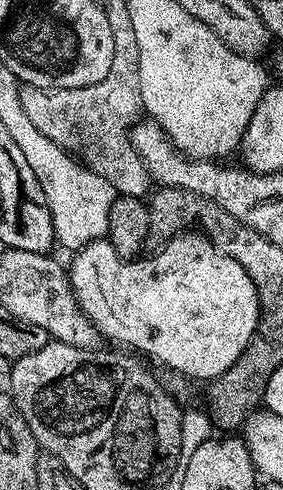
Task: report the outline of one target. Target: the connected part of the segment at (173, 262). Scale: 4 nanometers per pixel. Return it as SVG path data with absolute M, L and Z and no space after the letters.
M187 230L145 258L122 260L106 238L85 244L73 256L74 261L68 264L71 293L99 333L105 339L107 336L110 340L119 340L122 343L119 345L135 353L144 352L168 364L183 377L195 376L203 382L215 380L240 358L258 329L260 305L252 278L240 262L218 251L201 231Z

